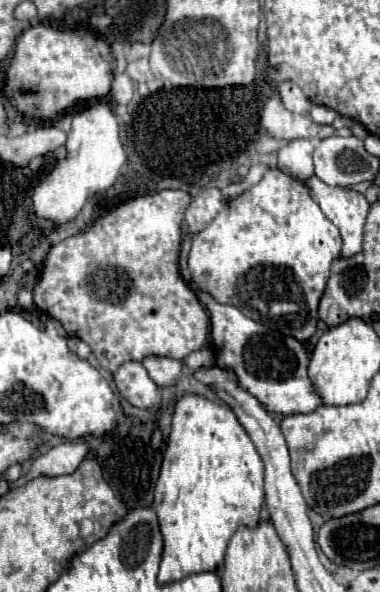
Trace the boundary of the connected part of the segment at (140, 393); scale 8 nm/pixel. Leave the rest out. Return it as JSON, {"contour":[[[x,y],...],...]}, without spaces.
{"contour":[[[139,361],[123,363],[115,373],[113,381],[125,401],[141,409],[157,409],[161,403],[159,387],[149,379],[147,371]]]}

